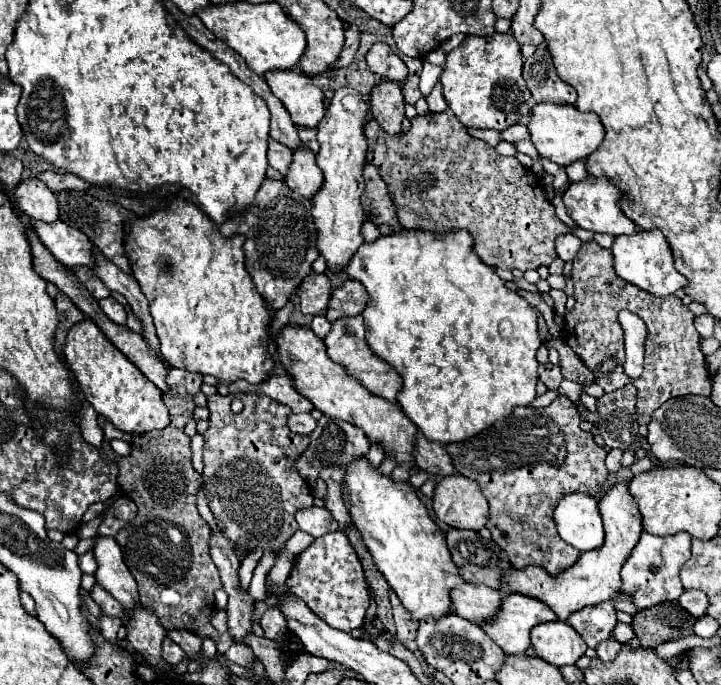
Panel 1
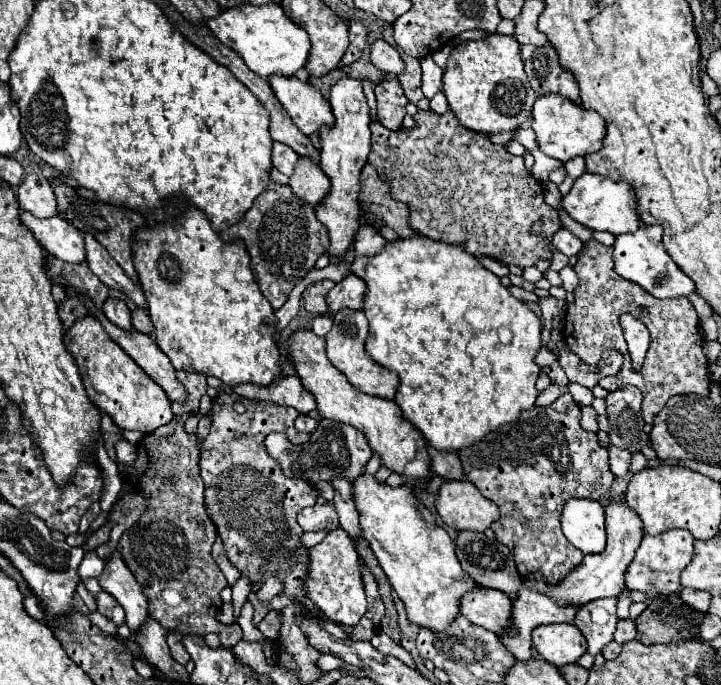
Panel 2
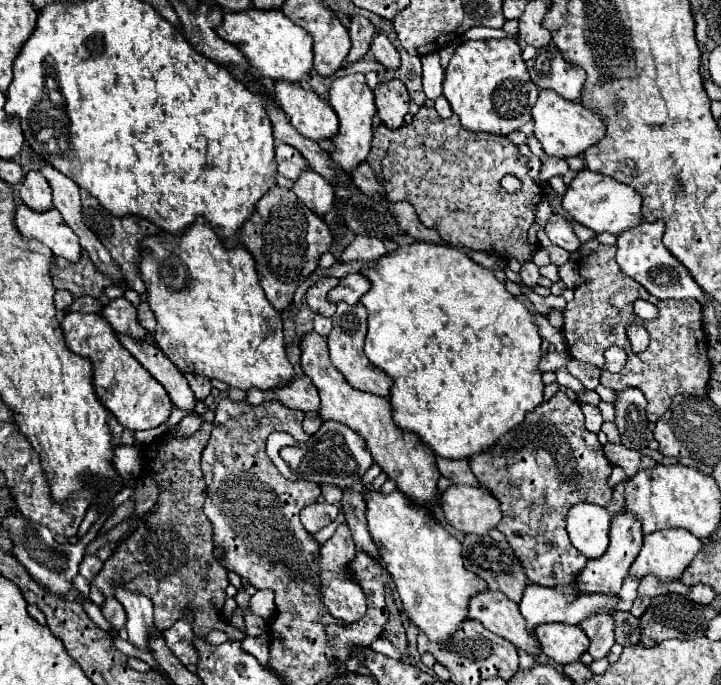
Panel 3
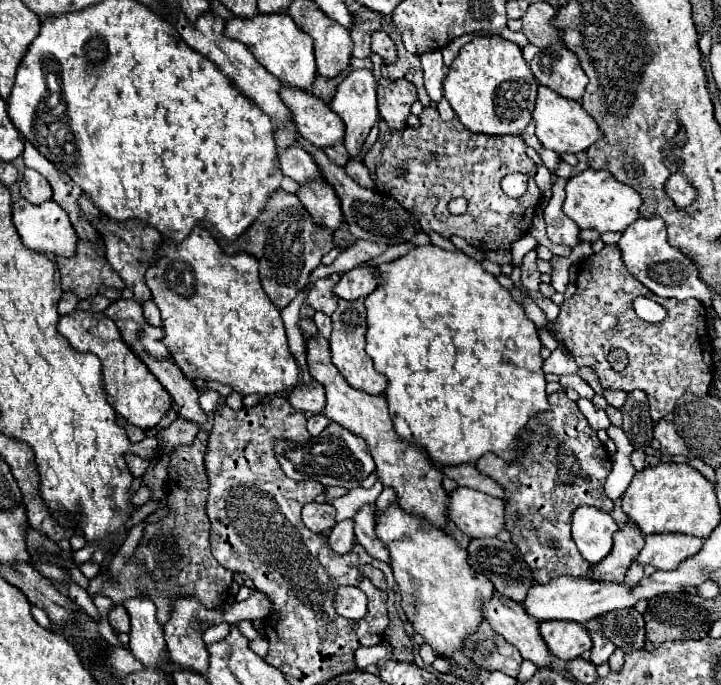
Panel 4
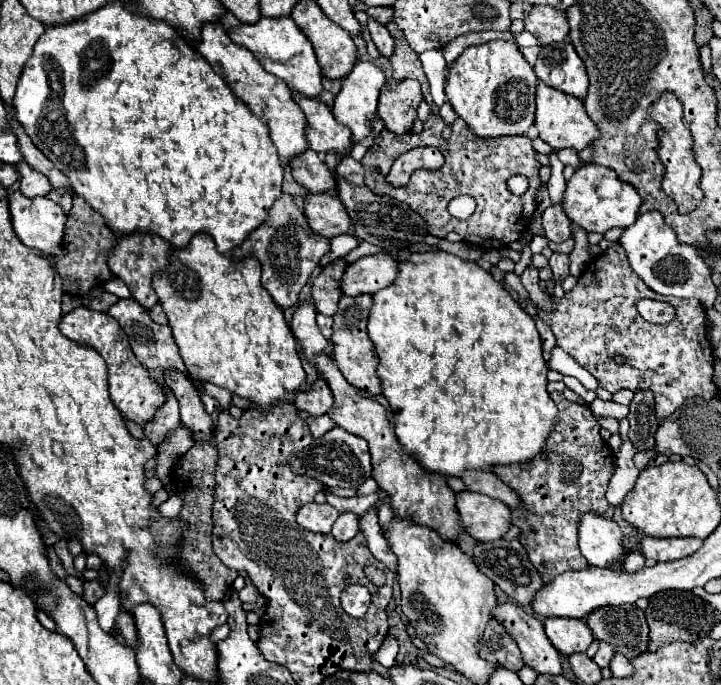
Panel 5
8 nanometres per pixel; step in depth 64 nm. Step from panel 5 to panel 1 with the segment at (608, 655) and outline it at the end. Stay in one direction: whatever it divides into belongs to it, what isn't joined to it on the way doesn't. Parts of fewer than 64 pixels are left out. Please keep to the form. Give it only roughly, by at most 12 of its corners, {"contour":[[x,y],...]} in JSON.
{"contour":[[620,595],[584,606],[568,624],[590,648],[610,638],[616,626]]}

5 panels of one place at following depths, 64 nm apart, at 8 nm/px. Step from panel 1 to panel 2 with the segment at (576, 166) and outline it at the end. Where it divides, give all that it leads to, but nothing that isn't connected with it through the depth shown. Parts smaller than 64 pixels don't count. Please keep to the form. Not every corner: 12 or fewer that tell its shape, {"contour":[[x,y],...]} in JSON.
{"contour":[[576,156],[564,164],[568,176],[578,178],[586,166],[584,158]]}

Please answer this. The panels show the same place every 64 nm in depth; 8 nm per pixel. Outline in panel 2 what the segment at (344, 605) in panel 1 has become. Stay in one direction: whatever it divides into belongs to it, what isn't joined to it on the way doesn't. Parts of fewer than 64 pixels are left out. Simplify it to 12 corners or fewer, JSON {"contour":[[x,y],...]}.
{"contour":[[344,528],[310,550],[308,598],[330,620],[366,612],[358,554]]}

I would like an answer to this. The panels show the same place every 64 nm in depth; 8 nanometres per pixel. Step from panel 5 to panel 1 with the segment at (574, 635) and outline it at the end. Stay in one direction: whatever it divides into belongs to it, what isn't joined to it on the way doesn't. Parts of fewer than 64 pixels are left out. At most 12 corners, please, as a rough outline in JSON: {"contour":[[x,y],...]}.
{"contour":[[562,620],[532,628],[536,654],[554,666],[576,664],[588,648]]}

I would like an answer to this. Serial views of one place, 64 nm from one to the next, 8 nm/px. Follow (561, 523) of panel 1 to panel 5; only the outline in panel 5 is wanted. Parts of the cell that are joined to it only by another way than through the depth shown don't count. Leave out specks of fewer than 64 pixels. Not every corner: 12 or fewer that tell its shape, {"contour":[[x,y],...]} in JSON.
{"contour":[[586,514],[578,546],[592,566],[624,564],[620,526]]}

